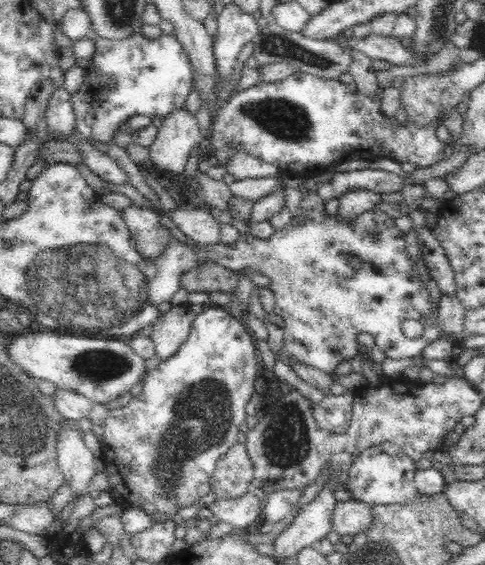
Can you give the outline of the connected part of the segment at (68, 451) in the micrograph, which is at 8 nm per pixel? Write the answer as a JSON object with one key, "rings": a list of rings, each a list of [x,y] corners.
{"rings":[[[69,418],[61,420],[57,432],[58,464],[67,484],[77,496],[87,493],[87,485],[98,472],[96,458],[86,446],[83,431]]]}

